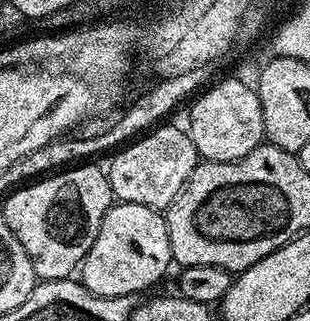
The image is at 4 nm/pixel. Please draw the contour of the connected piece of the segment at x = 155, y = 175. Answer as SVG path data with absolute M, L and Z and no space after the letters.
M158 125L144 136L130 141L110 160L107 173L117 202L143 204L152 210L164 211L187 184L199 161L197 149L182 127L180 130L177 126L165 125Z

